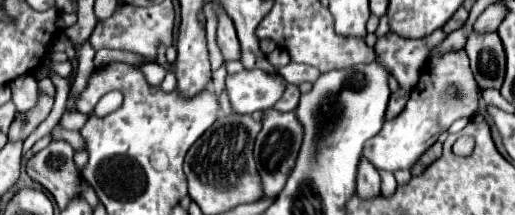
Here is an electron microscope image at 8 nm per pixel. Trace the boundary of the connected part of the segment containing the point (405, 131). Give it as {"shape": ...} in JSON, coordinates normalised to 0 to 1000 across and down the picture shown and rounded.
{"shape":[[[889,233],[858,270],[843,270],[823,307],[816,381],[804,400],[788,502],[765,558],[750,558],[742,605],[707,670],[707,735],[734,791],[796,791],[882,558],[917,549],[924,502],[928,391],[913,335],[905,242]]]}

